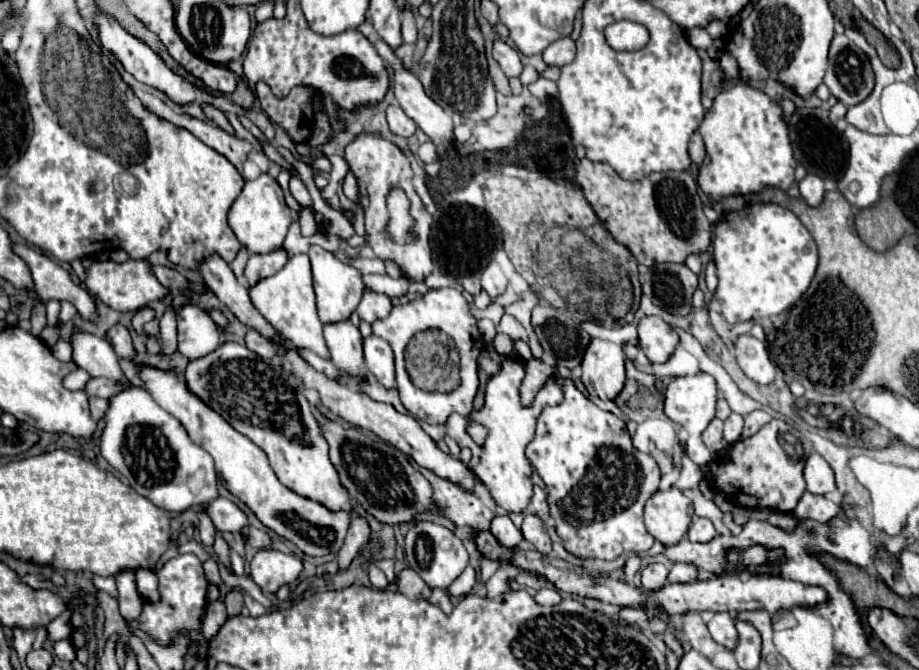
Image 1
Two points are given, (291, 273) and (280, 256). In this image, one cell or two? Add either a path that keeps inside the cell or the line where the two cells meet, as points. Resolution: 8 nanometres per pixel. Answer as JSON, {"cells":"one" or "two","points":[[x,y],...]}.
{"cells":"two","points":[[248,288],[257,285],[257,283],[259,283],[261,279],[266,279],[267,277],[272,277],[273,275],[276,275],[287,264],[288,258]]}

